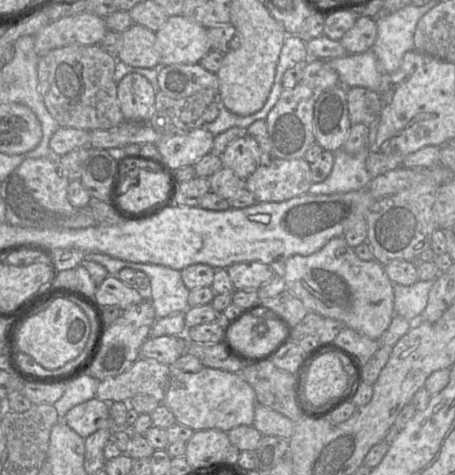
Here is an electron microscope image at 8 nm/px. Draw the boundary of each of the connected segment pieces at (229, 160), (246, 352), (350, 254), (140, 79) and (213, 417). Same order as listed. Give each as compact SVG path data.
M245 135L228 145L220 157L223 167L246 179L260 165L261 148L253 137Z
M246 315L227 328L224 342L241 359L251 360L270 352L284 335L285 327L277 320L273 318Z
M344 236L332 238L319 251L309 255L293 255L283 267L286 289L308 309L324 318L342 321L371 339L380 340L394 317L393 283L384 265L361 260Z
M138 73L124 76L117 84L117 97L124 120L149 122L155 91L146 77Z
M203 367L196 373L172 369L161 404L172 412L176 423L193 431L218 429L228 433L234 427L253 424L256 403L255 391L238 374Z

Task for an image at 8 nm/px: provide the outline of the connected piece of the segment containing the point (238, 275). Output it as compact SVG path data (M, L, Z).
M261 262L236 263L227 268L234 290L258 290L263 284L272 279L275 269Z

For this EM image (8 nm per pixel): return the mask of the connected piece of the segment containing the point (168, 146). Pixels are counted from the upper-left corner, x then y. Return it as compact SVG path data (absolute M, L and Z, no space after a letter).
M200 127L188 133L163 135L156 146L161 155L157 157L170 171L194 165L203 156L211 153L215 136Z

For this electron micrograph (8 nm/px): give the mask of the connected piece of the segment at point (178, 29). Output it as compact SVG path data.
M183 15L169 17L156 39L161 65L197 64L211 50L207 28Z

